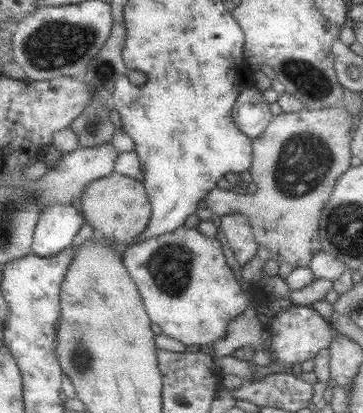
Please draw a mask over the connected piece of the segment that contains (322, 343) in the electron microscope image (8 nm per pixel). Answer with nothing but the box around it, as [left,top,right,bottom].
[266,304,333,369]

